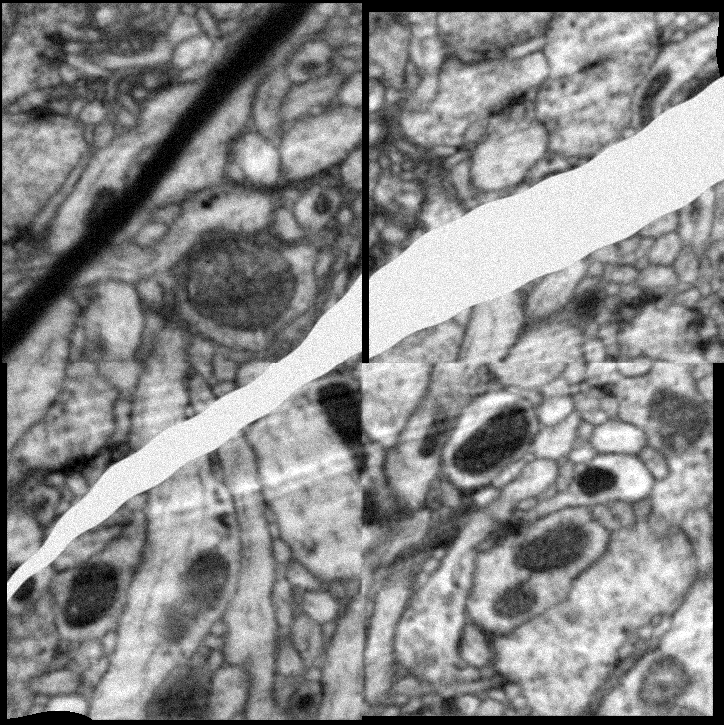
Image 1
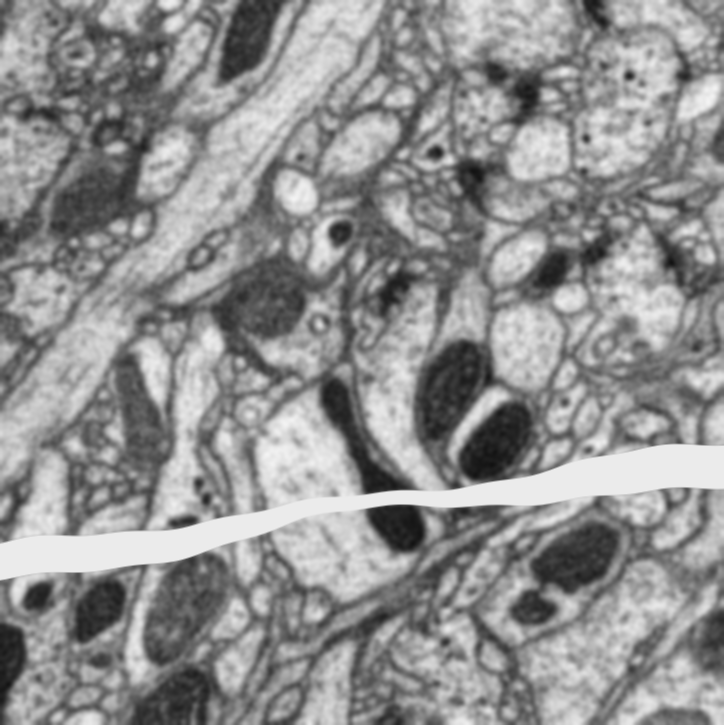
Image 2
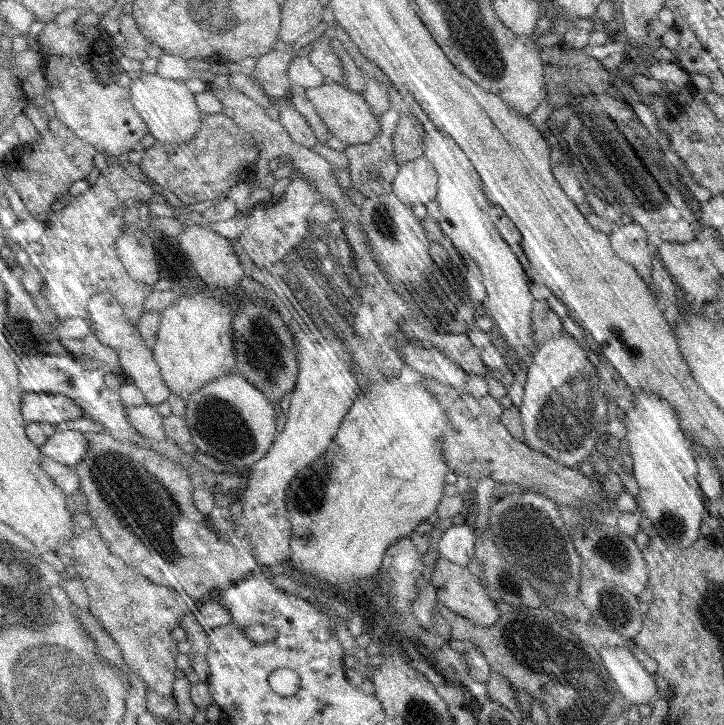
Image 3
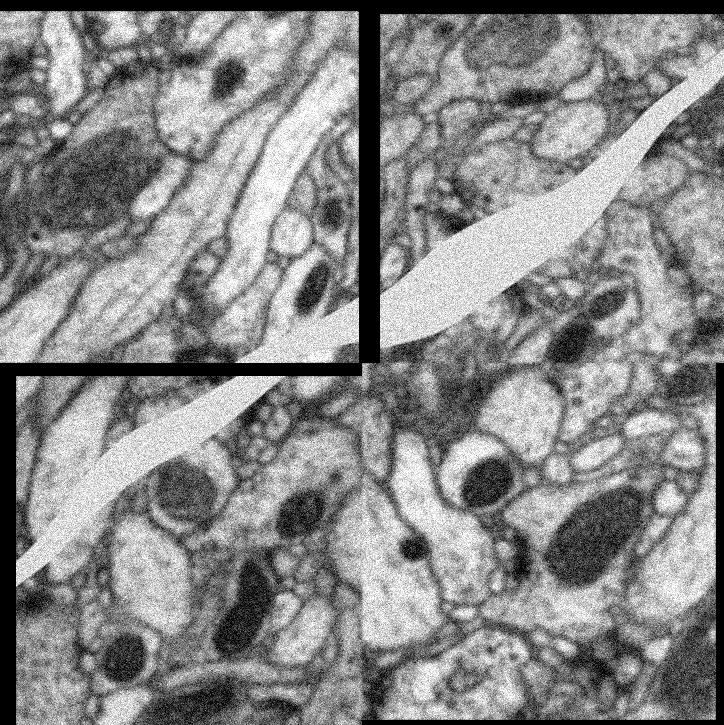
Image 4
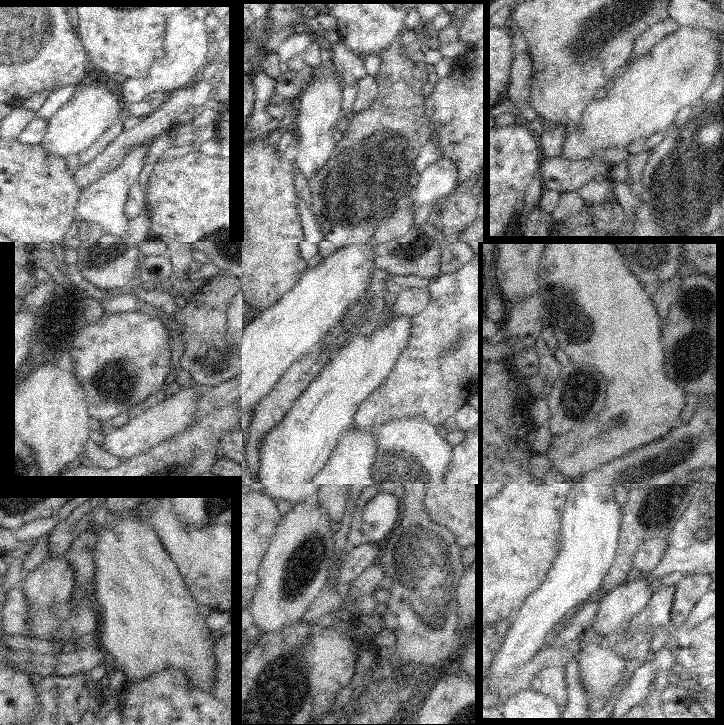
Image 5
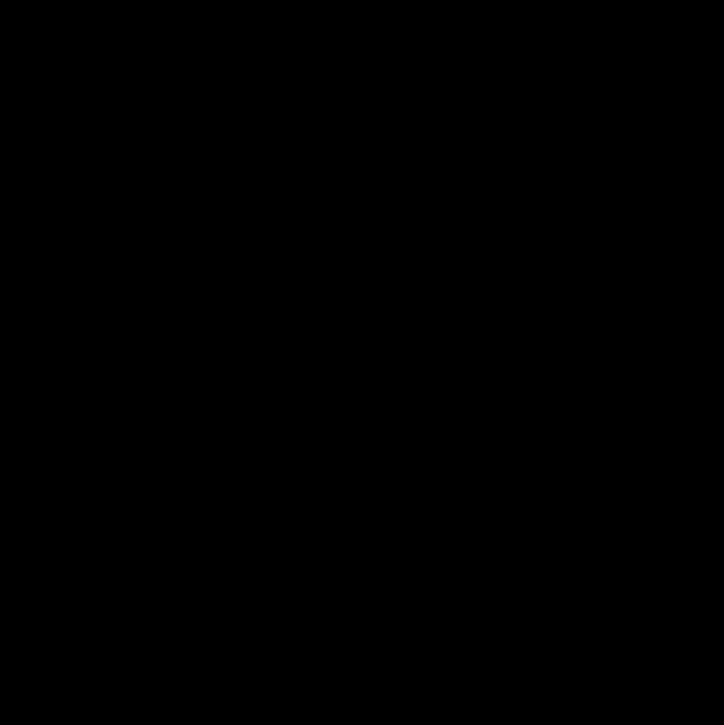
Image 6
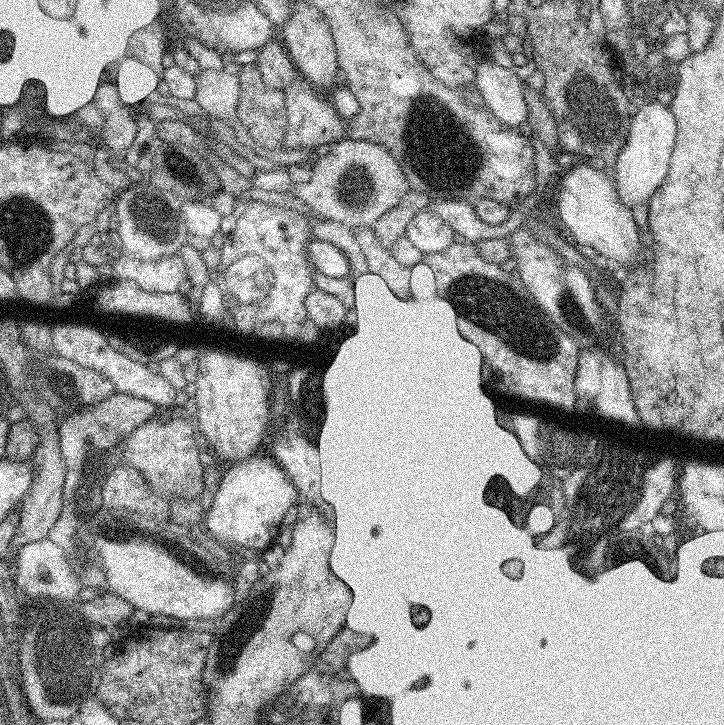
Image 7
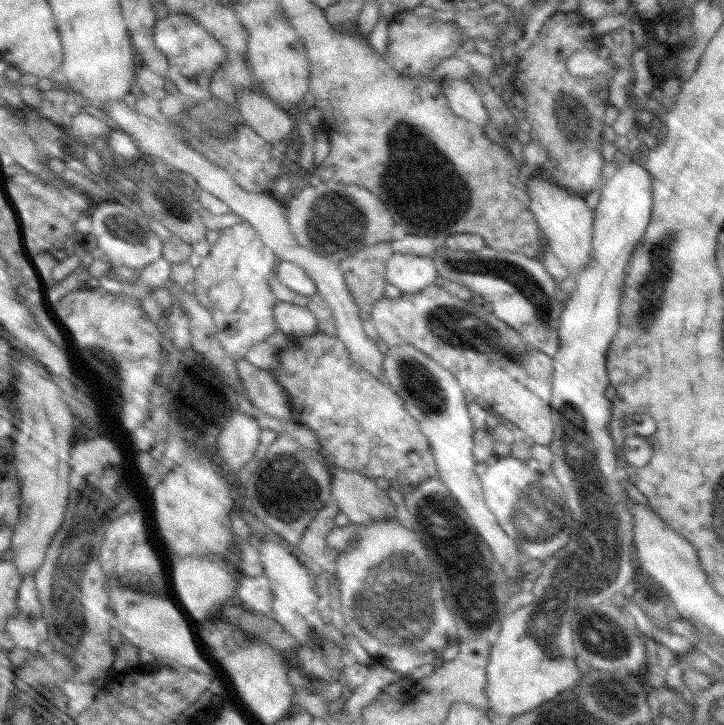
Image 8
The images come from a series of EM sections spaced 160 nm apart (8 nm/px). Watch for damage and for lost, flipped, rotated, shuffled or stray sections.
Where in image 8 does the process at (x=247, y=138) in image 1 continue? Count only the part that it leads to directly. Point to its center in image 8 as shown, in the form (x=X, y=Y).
(x=412, y=274)

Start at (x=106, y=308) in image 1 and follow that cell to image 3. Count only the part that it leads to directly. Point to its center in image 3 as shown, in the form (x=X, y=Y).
(x=562, y=411)

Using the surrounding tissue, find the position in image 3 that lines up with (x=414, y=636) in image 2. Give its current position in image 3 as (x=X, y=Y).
(x=304, y=594)

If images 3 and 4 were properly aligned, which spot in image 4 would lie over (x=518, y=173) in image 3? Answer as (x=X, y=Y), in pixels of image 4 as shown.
(x=187, y=210)

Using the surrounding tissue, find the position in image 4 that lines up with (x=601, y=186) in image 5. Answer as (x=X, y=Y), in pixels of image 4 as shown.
(x=603, y=693)

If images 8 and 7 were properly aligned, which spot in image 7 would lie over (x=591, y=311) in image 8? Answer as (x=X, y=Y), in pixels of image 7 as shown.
(x=606, y=280)

